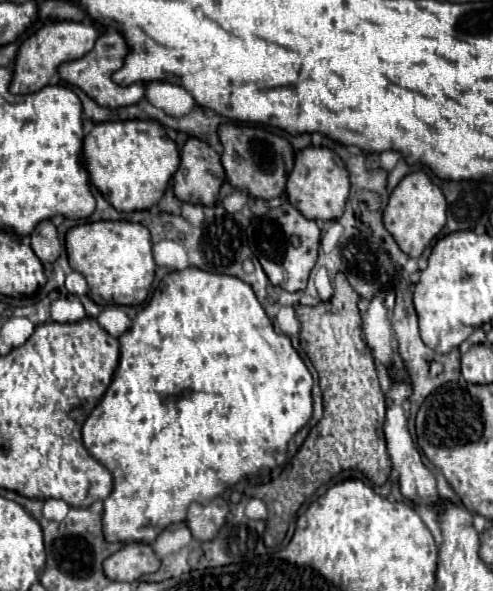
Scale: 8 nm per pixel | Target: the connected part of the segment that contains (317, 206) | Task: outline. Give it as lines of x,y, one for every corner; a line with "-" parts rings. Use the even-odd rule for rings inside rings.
308,147
296,155
294,169
290,173
288,185
286,185
286,195
288,201
306,217
314,221
332,221
338,219
344,213
344,205
348,199
350,191
350,181
348,181
348,171
342,163
342,159
326,149
326,147

